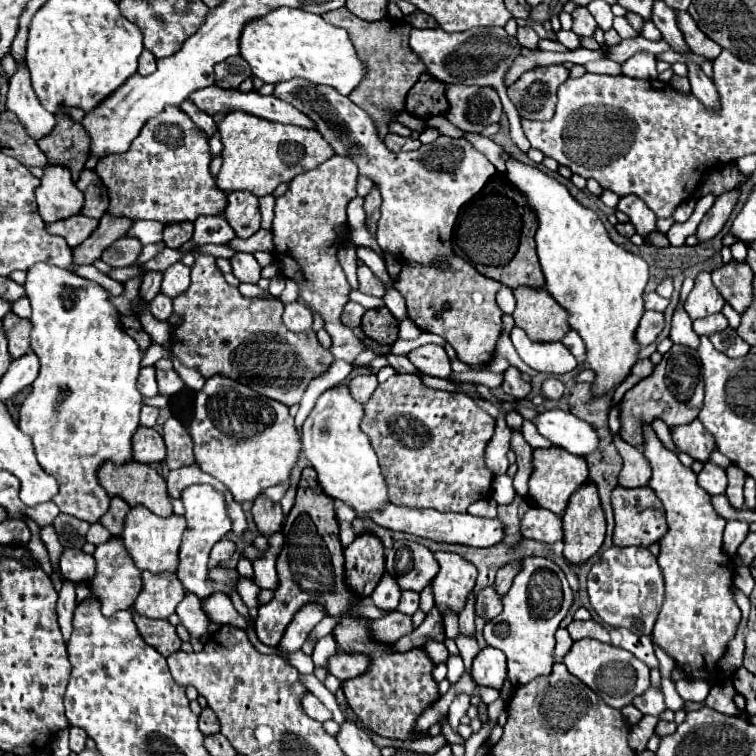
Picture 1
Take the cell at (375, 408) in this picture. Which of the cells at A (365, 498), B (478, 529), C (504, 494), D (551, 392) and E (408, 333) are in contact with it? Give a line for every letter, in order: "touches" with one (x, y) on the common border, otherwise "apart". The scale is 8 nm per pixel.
A: touches (375, 453)
B: touches (427, 508)
C: touches (490, 486)
D: apart
E: apart

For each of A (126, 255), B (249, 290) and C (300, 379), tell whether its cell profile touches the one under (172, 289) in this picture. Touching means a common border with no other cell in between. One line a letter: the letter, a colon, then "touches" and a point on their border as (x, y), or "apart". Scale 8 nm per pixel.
A: apart
B: apart
C: touches (186, 288)

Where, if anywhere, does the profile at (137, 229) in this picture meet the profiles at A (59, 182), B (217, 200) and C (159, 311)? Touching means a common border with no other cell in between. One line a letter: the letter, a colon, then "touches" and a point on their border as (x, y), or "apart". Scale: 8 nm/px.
A: apart
B: touches (149, 220)
C: apart

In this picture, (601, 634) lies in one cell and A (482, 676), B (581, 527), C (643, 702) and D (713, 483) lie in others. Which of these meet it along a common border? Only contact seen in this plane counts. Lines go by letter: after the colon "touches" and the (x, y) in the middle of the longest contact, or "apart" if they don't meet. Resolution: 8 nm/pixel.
A: apart
B: apart
C: apart
D: apart

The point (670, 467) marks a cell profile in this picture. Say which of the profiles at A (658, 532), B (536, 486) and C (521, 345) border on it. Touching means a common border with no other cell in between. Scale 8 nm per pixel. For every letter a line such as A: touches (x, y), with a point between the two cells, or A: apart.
A: touches (663, 508)
B: apart
C: apart

